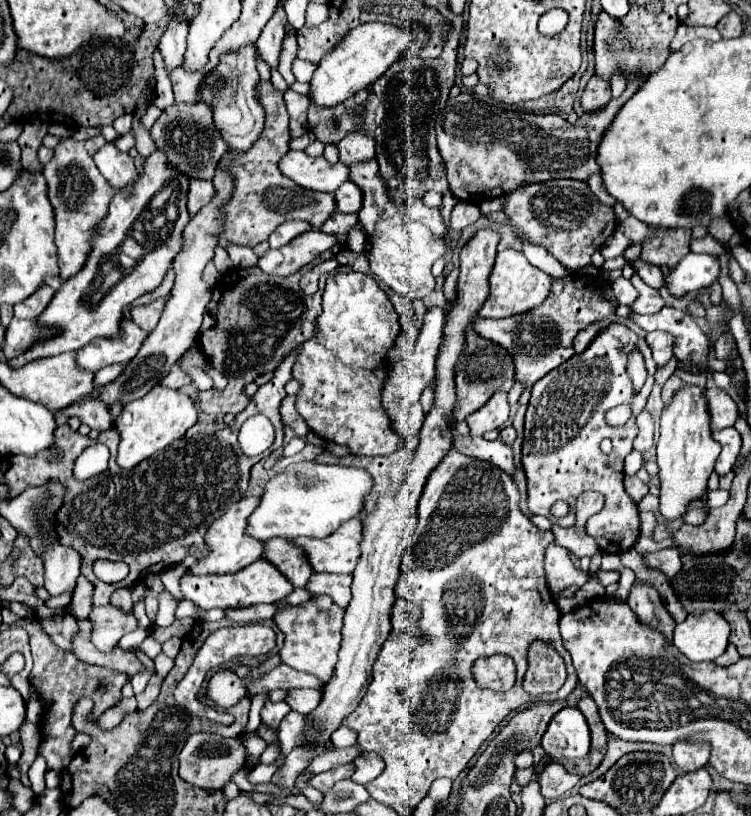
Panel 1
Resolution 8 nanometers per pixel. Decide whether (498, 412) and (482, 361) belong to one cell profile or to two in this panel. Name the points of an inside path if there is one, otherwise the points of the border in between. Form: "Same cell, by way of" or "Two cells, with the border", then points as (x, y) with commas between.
Two cells, with the border (465, 420), (476, 410), (482, 409), (482, 406), (485, 406), (486, 402), (490, 401), (494, 392), (506, 380), (514, 379)

